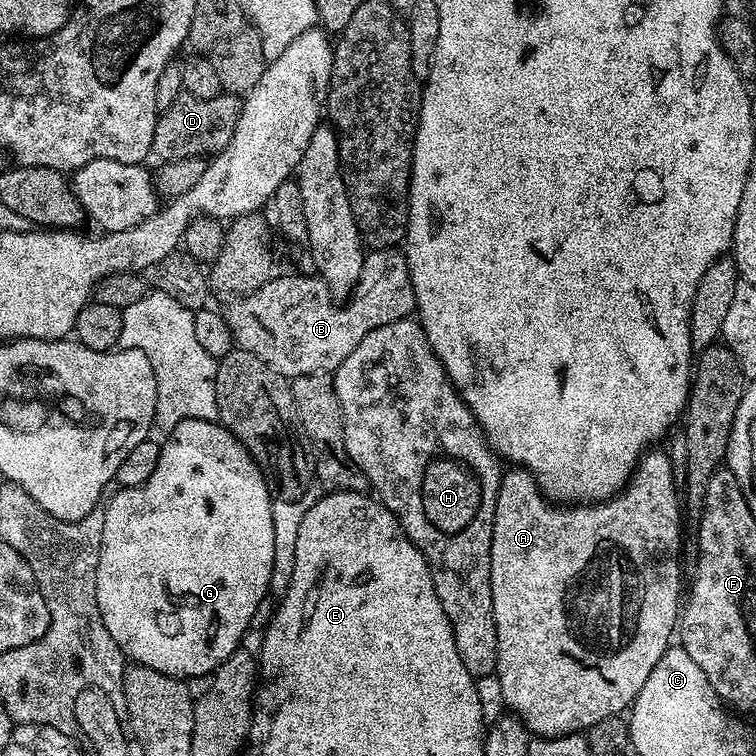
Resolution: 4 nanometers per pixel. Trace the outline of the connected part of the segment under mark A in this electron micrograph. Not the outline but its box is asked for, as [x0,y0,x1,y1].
[490,450,682,737]

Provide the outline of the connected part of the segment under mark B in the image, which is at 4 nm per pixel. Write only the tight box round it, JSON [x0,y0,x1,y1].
[226,247,416,378]

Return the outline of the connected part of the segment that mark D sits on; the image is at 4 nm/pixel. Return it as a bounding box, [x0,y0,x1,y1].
[152,91,241,162]

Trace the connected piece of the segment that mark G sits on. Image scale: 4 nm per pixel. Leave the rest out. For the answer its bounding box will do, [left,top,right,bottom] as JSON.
[96,420,274,682]

